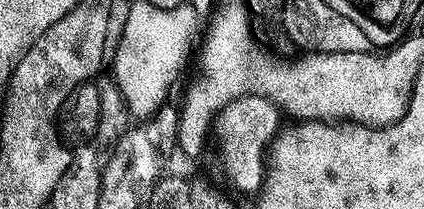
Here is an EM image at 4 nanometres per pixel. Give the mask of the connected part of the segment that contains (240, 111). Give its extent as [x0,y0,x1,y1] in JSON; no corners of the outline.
[210,96,282,193]

